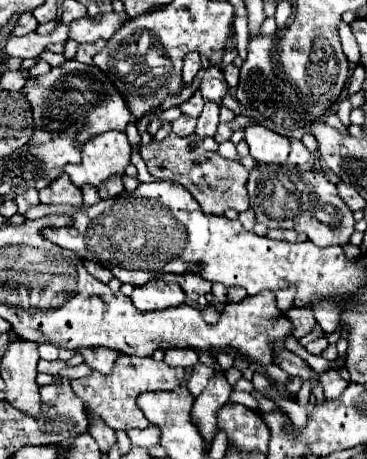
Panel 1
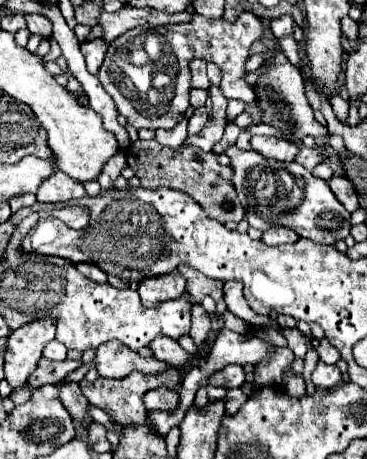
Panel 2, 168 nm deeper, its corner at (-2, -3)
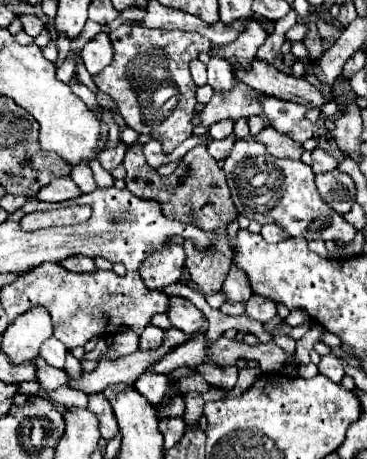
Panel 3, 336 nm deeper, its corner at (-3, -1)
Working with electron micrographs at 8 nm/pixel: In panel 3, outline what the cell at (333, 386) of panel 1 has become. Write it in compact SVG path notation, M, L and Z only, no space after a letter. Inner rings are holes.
M324 355L320 365L318 365L318 369L320 369L322 375L332 379L334 383L340 383L342 377L344 377L344 365L336 355Z

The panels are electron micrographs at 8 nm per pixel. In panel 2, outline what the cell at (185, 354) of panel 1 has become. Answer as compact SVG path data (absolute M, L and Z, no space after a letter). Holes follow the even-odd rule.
M159 337L159 341L153 341L149 347L155 353L155 357L167 363L169 367L181 369L185 363L191 361L191 355L177 341L171 341L169 337Z

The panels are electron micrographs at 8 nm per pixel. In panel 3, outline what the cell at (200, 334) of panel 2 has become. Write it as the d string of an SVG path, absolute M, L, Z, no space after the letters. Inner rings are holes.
M170 297L166 315L168 315L172 327L176 327L188 335L196 335L204 327L202 311L184 297Z

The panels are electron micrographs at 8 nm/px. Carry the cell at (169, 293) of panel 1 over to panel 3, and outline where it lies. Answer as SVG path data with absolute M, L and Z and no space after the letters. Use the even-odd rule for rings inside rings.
M174 235L166 241L164 249L158 249L150 253L138 273L144 279L148 289L160 289L164 285L178 283L182 277L182 267L184 267L184 239L180 235Z

